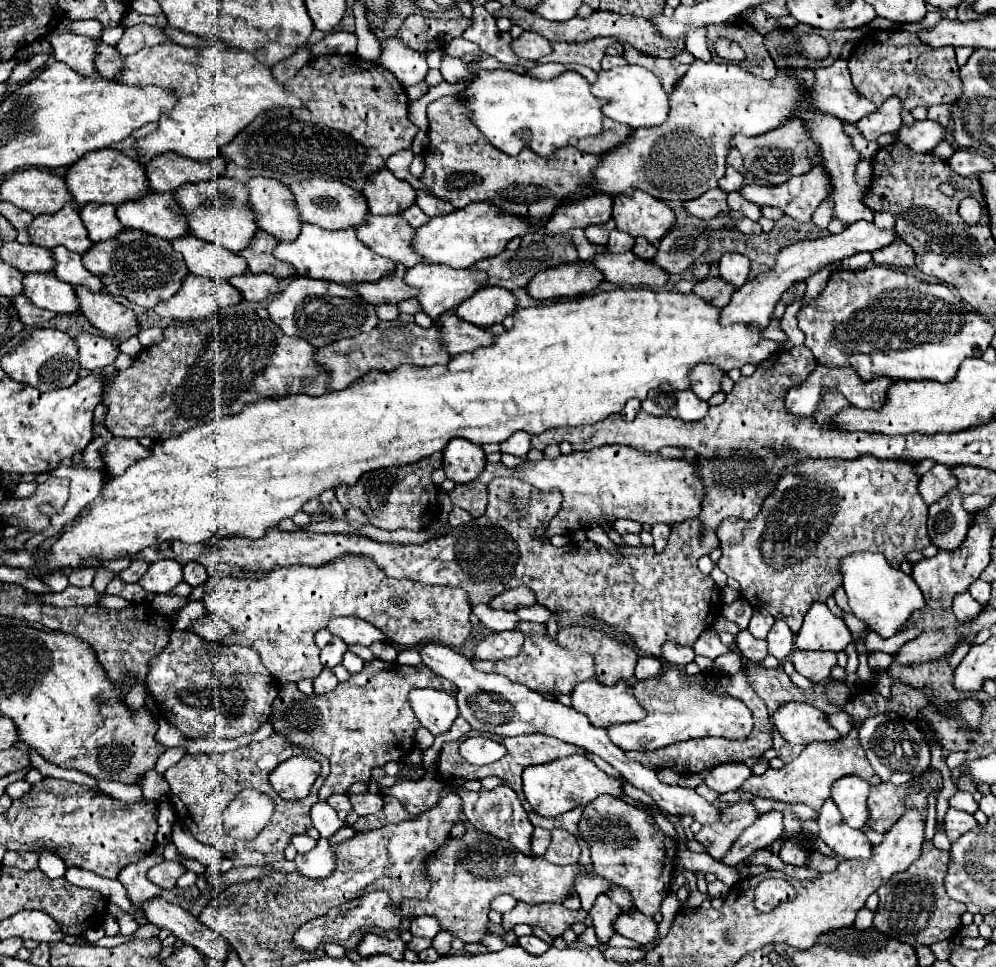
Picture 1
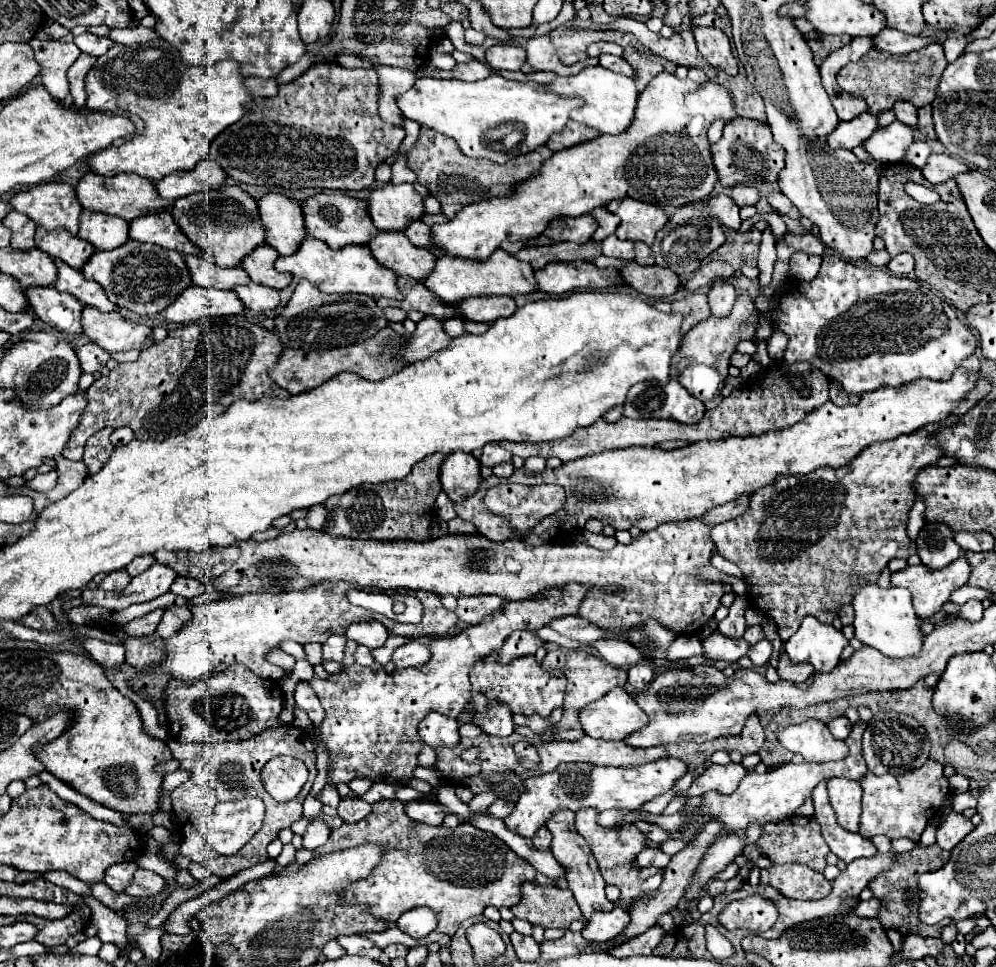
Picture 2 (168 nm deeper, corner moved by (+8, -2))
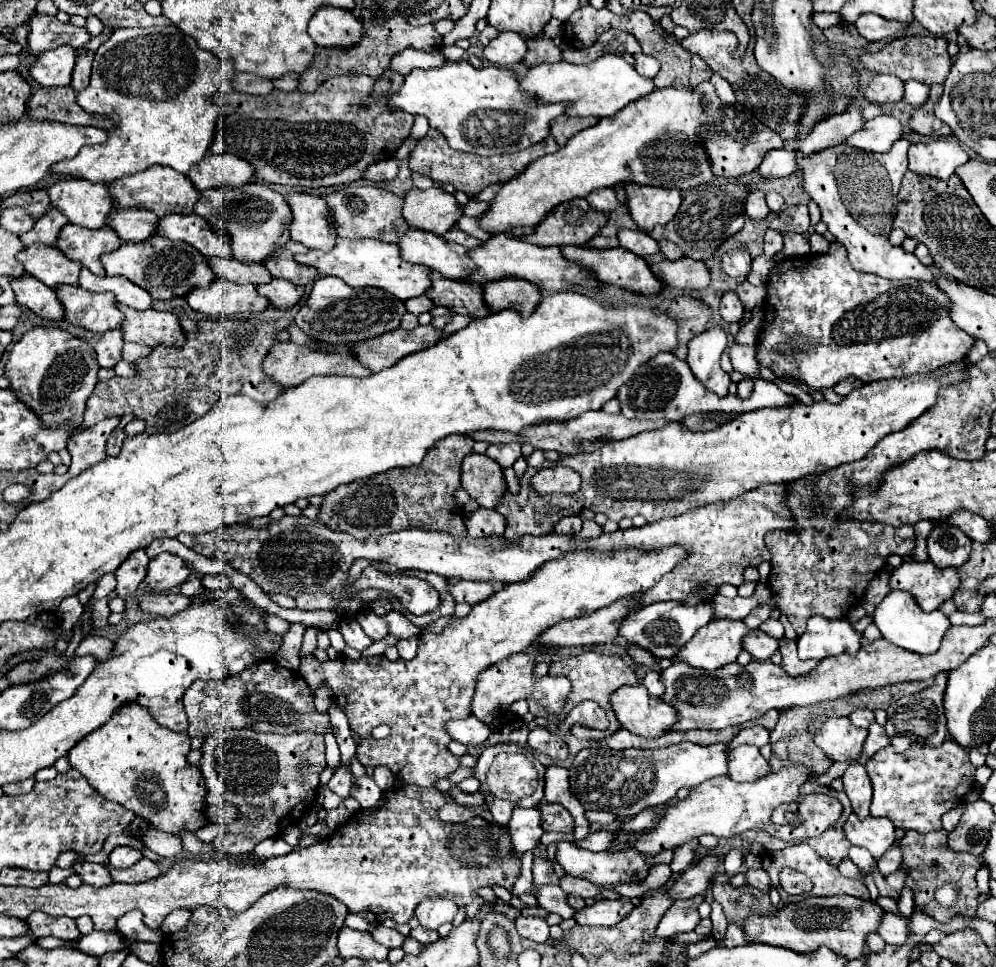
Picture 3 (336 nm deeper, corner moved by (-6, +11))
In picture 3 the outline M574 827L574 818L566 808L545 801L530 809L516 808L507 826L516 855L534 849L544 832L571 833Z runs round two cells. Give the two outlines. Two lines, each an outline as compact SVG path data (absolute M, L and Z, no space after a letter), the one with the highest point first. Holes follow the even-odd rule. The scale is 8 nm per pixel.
M543 801L535 808L541 812L541 826L544 832L573 832L574 818L562 805Z
M516 808L509 822L512 849L516 855L532 850L540 843L544 834L541 826L541 812L538 808Z

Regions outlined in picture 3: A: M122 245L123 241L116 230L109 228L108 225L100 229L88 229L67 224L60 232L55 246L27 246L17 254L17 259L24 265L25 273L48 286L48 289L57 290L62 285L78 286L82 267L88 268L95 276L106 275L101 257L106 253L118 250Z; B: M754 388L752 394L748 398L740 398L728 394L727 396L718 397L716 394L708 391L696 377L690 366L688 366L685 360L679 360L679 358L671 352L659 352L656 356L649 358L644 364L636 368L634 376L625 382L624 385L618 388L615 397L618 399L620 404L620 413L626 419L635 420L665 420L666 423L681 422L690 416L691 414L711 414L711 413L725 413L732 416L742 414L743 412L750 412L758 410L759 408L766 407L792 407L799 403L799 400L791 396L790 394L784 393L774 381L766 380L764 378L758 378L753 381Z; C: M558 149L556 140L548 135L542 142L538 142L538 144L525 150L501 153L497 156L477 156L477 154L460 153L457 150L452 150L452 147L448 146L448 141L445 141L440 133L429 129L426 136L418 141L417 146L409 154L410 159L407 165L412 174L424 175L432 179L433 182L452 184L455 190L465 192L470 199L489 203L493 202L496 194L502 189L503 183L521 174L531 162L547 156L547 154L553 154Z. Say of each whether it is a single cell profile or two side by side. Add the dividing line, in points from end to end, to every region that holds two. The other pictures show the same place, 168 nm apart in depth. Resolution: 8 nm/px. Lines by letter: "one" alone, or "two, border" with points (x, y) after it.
A: two, border (55, 247), (67, 257), (76, 260), (83, 266)
B: one
C: two, border (502, 183), (498, 182), (488, 185), (473, 199)

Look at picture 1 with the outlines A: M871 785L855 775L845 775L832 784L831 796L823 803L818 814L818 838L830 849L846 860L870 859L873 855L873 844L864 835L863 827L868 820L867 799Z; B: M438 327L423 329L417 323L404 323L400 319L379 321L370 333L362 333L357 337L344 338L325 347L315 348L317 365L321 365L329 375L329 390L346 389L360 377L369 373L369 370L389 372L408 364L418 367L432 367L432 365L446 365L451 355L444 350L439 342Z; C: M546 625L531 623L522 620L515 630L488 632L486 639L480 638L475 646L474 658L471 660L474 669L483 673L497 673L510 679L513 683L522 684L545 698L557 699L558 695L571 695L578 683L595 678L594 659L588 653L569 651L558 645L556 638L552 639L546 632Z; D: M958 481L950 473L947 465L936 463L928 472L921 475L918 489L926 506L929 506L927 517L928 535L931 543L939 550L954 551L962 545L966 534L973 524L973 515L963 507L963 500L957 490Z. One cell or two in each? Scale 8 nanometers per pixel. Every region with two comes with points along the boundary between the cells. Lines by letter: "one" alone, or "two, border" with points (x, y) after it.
A: two, border (831, 796), (842, 819), (849, 826), (862, 829)
B: one
C: two, border (516, 628), (524, 635), (524, 639), (519, 652), (515, 656), (494, 661), (474, 658)
D: two, border (956, 488), (952, 488), (929, 506)

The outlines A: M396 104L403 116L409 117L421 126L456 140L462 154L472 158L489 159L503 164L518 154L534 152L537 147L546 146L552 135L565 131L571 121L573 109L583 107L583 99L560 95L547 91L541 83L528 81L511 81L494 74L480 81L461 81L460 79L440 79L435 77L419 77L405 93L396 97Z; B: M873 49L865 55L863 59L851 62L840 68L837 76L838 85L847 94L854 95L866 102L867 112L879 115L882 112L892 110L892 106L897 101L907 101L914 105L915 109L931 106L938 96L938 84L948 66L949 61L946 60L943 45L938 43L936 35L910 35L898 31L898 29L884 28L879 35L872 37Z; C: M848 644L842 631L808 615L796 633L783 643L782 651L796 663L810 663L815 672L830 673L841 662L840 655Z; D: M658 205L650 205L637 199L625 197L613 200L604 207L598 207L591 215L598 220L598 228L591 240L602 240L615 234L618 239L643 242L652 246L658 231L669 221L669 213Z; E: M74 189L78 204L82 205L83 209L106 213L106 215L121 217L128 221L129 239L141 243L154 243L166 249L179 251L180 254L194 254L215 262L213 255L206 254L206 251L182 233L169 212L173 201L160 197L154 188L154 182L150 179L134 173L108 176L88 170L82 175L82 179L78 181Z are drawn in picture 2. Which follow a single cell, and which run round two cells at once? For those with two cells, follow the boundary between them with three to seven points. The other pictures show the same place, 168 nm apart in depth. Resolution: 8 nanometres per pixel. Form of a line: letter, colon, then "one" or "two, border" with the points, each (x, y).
A: one
B: two, border (937, 43), (932, 42), (927, 46), (903, 54), (880, 50), (877, 47), (873, 48)
C: one
D: two, border (605, 205), (618, 218), (615, 233)
E: two, border (168, 210), (162, 209), (141, 214), (129, 222)

